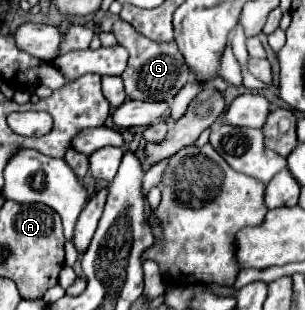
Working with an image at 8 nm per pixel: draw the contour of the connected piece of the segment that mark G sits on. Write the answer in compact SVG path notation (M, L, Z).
M116 20L112 26L112 32L114 32L116 40L130 52L128 66L122 72L124 90L126 90L128 98L146 100L146 102L172 102L172 98L180 90L178 82L188 82L192 76L192 70L188 68L176 42L152 42L146 36L142 36L140 32L136 32L124 20Z

